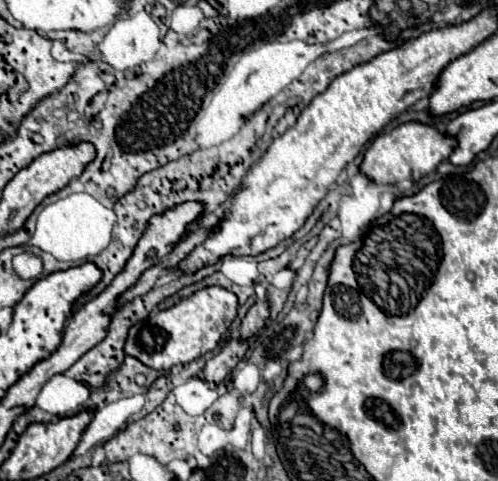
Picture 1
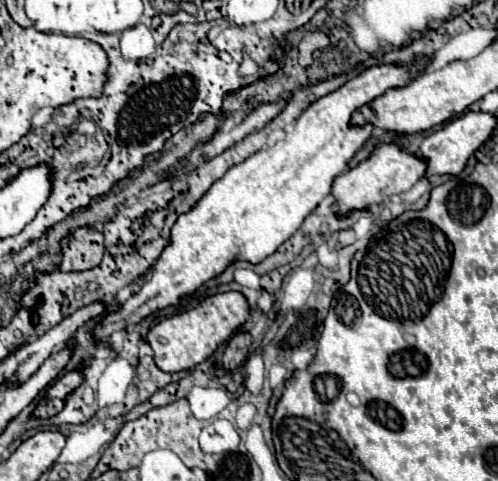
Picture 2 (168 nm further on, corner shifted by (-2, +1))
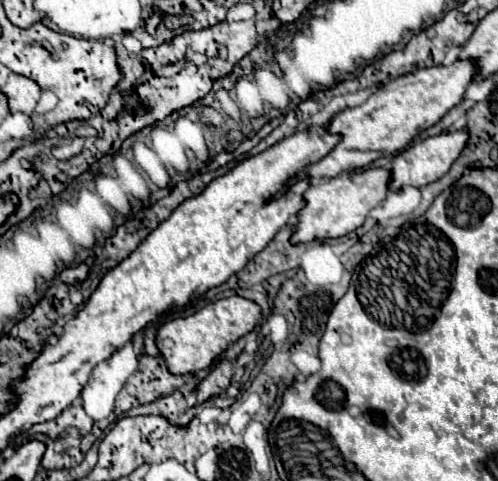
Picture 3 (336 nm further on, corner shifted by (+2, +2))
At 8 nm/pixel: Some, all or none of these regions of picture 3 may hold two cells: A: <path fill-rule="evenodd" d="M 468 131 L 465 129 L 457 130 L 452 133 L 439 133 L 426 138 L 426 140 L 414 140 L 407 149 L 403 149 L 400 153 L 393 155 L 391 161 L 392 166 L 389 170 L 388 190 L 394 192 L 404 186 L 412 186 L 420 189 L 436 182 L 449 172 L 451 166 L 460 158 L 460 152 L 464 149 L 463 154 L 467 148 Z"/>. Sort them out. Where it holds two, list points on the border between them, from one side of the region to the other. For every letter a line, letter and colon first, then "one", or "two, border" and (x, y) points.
A: one

